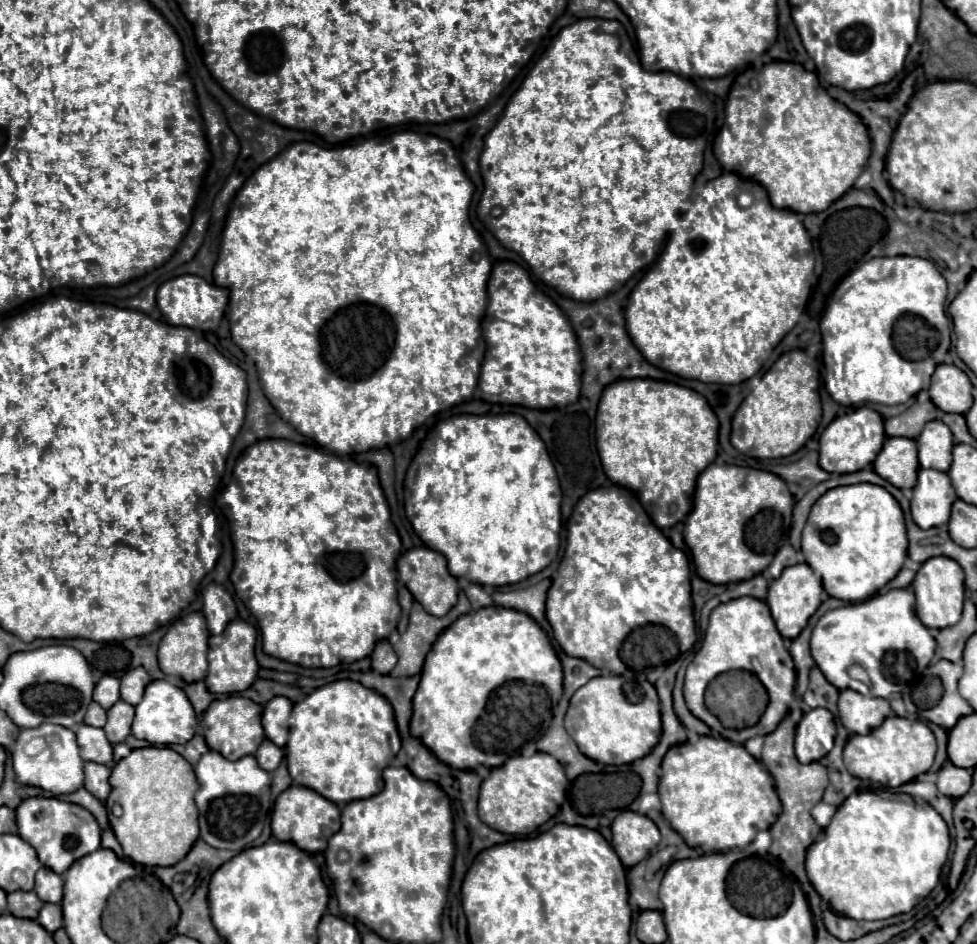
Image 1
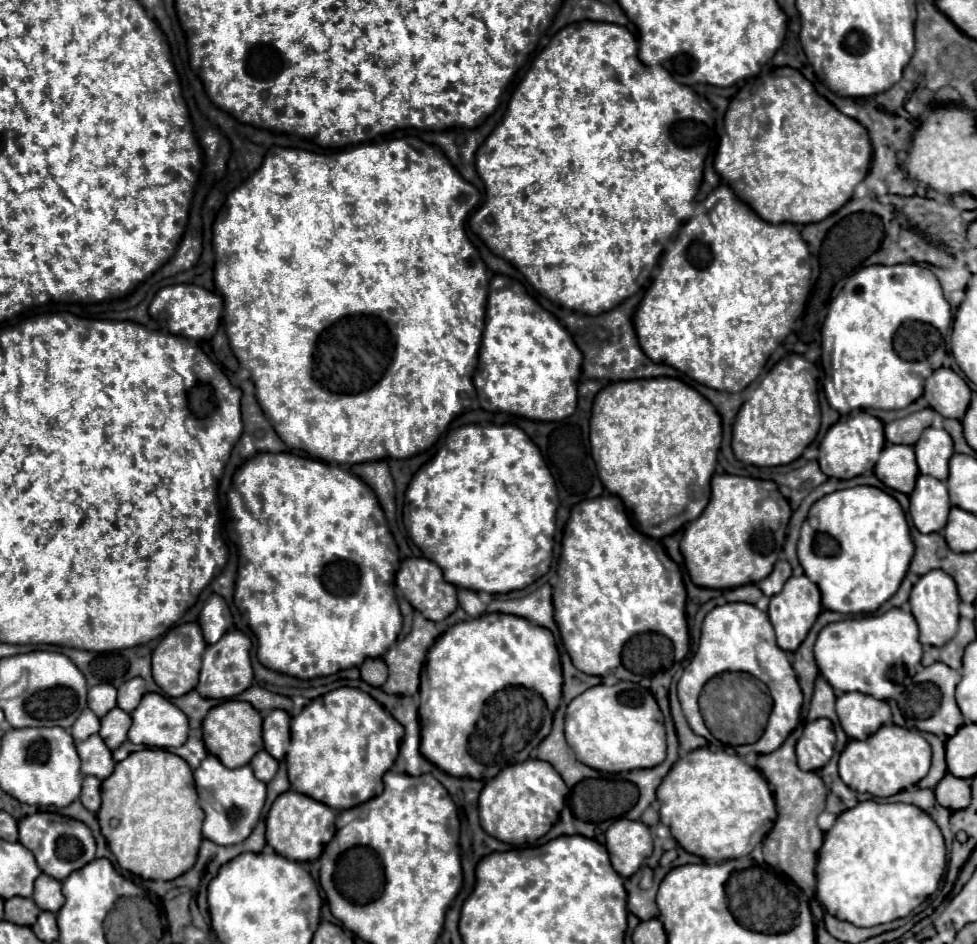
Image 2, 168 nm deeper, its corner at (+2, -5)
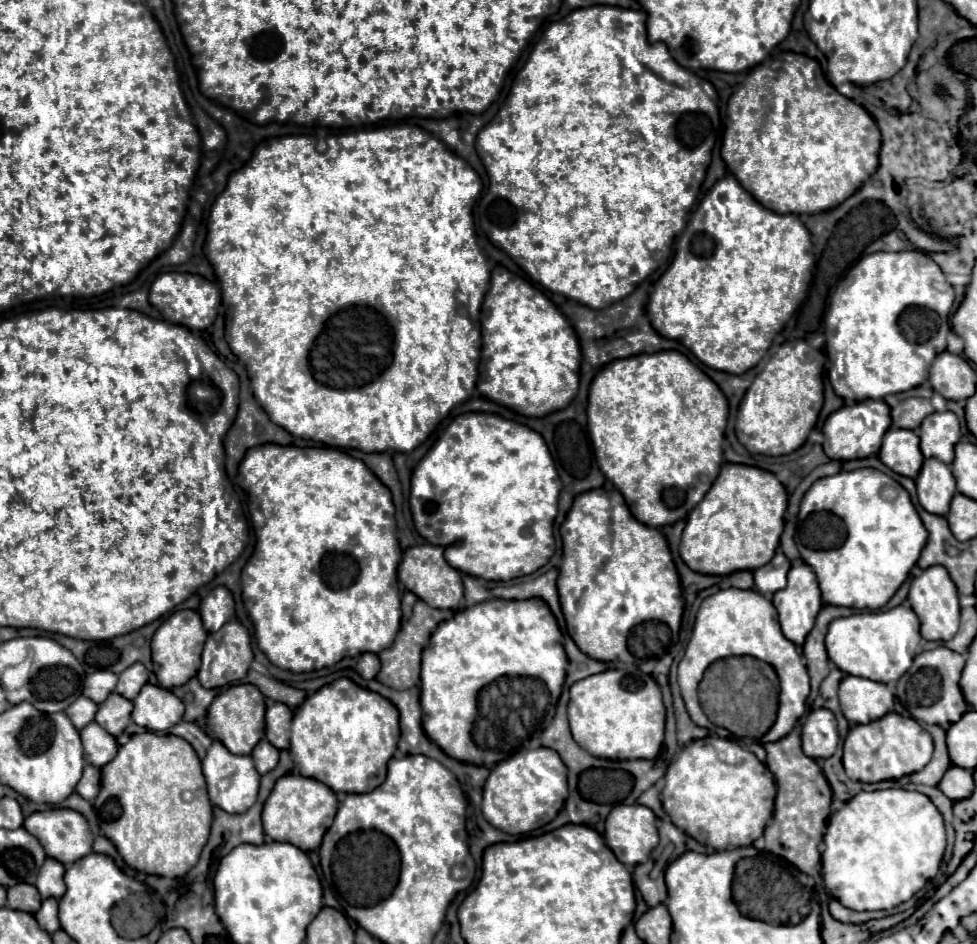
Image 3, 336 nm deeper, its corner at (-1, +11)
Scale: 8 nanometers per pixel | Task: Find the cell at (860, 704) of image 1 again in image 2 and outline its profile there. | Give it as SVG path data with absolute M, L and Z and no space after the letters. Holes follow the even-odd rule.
M847 692L837 698L837 716L845 734L855 740L865 740L879 726L891 724L889 704L859 692Z

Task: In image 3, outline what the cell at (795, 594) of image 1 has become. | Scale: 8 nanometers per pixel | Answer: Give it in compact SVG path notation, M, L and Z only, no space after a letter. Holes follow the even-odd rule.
M808 564L792 566L786 588L776 592L772 602L778 610L784 636L796 646L802 646L822 608L818 580L812 568Z

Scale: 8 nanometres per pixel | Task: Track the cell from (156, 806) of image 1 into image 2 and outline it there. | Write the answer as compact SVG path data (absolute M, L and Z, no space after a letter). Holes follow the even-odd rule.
M151 748L133 752L103 780L101 796L101 832L123 870L145 880L173 880L195 864L205 814L197 804L193 770L183 758ZM115 816L119 826L113 828L109 820Z

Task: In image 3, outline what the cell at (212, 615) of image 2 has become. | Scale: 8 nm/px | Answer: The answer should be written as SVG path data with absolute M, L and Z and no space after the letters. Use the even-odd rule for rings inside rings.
M218 586L214 588L200 604L200 616L204 622L206 632L216 632L220 630L222 624L234 618L234 600L228 588Z

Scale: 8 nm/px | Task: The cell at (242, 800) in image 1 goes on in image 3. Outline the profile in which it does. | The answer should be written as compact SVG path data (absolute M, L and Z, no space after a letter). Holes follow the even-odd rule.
M214 740L212 746L206 752L206 758L202 760L202 770L208 782L208 796L212 804L220 806L222 810L230 814L242 814L246 812L258 796L258 786L260 786L260 774L256 772L252 758L250 756L236 756L220 744L220 740Z

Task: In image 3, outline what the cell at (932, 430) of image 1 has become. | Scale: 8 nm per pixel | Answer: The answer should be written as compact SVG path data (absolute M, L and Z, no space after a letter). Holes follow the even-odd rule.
M934 412L918 428L924 458L938 458L944 464L954 460L954 446L960 440L960 424L954 412Z

